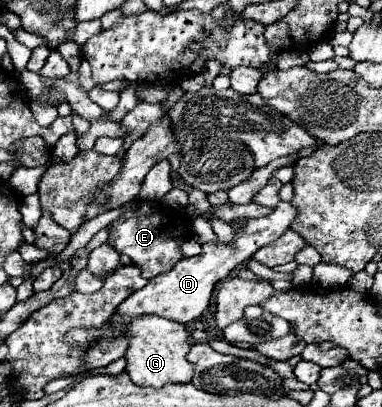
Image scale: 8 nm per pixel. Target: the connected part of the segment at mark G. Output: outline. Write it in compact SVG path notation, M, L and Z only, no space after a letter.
M155 315L137 317L129 325L129 349L125 353L125 361L127 361L125 371L129 373L135 385L145 385L155 389L165 387L169 383L189 383L193 377L193 363L185 359L189 347L191 345L187 341L185 325Z

